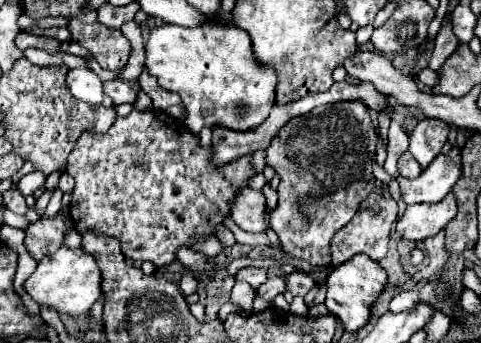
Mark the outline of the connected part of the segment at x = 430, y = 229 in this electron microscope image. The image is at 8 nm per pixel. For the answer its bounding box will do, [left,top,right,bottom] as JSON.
[397,192,457,242]

